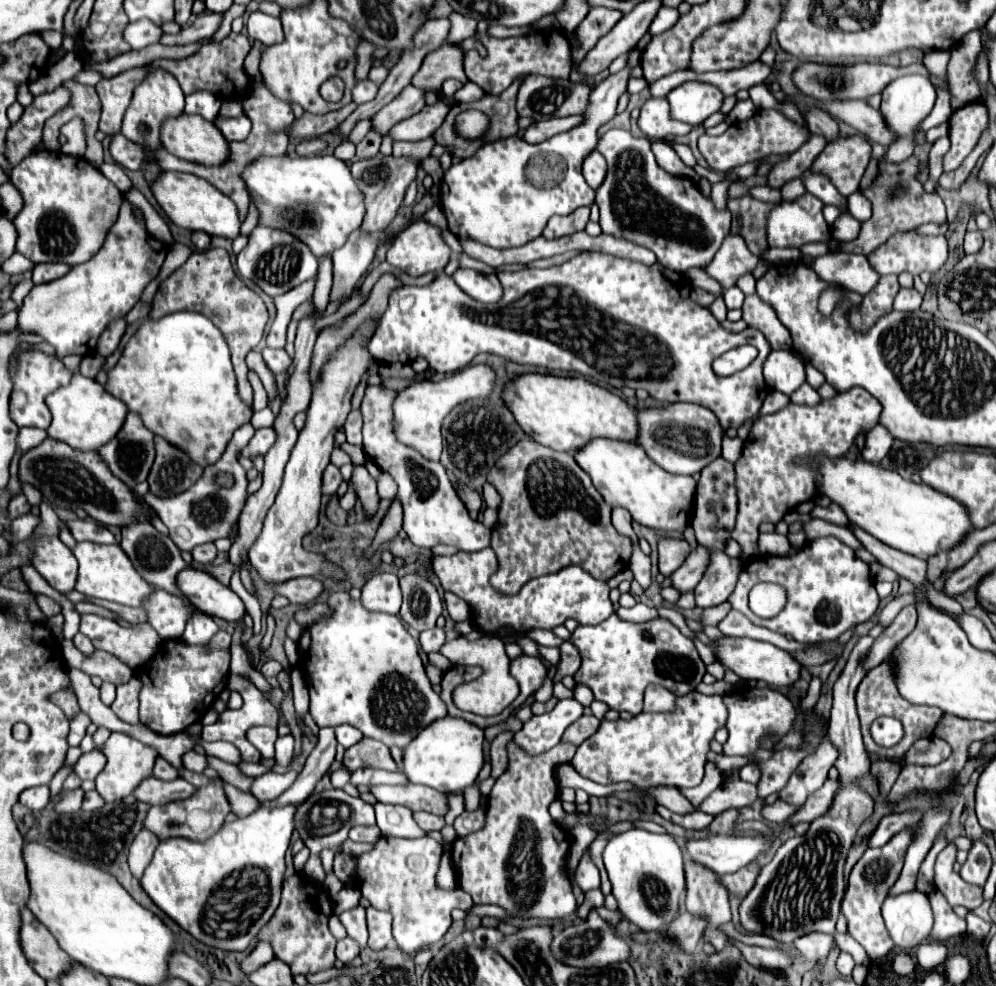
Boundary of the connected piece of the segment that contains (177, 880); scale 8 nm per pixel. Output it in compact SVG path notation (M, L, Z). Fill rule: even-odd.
M288 804L284 808L258 808L250 816L236 818L234 822L224 824L210 840L192 842L186 838L168 838L162 840L154 852L154 858L148 870L142 876L142 888L156 902L156 906L166 912L176 924L180 924L188 934L196 940L204 942L212 948L236 950L242 952L256 938L258 930L272 918L274 910L280 904L282 880L284 880L284 854L290 846L290 836L294 832L292 816L296 814L296 806ZM246 866L254 866L264 870L268 876L268 890L262 890L262 896L254 902L256 906L242 908L240 924L236 930L228 932L224 938L218 932L208 930L208 922L202 916L204 906L210 894L222 884L226 876L234 870L244 870Z

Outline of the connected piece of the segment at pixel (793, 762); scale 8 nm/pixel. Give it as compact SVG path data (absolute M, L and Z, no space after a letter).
M806 742L804 746L796 752L790 748L782 748L774 750L774 756L770 760L758 762L758 766L762 768L762 780L758 782L758 798L766 800L770 794L776 794L778 790L782 790L790 778L790 774L796 770L796 766L802 762L802 758L806 756Z

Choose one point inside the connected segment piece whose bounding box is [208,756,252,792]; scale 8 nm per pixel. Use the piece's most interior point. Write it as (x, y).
(229, 772)

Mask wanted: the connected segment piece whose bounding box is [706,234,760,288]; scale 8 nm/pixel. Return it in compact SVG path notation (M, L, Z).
M728 234L706 272L716 278L722 288L732 288L744 272L754 272L758 262L760 258L748 250L740 234Z

